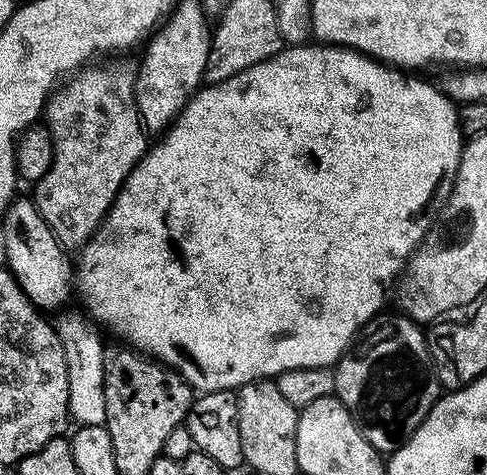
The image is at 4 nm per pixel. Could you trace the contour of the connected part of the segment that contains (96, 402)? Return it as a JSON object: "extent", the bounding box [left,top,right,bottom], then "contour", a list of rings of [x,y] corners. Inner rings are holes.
{"extent":[54,310,105,426],"contour":[[[82,310],[62,312],[59,319],[54,320],[54,327],[58,333],[58,340],[65,349],[65,359],[69,369],[69,411],[70,418],[80,426],[97,424],[102,426],[105,422],[105,391],[104,391],[104,353],[105,342],[101,339],[101,329],[91,316]]]}

